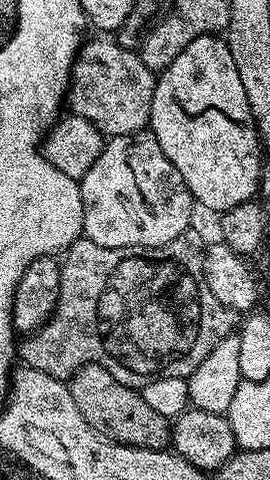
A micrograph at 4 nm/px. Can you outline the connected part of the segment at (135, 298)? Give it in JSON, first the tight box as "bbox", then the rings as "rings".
{"bbox":[19,227,238,387],"rings":[[[189,227],[186,231],[182,231],[182,235],[178,235],[178,239],[166,243],[160,249],[98,247],[98,243],[94,243],[90,238],[81,235],[63,254],[60,261],[60,298],[56,304],[56,310],[52,312],[52,316],[38,332],[27,334],[19,342],[19,360],[29,369],[42,371],[46,375],[63,382],[71,379],[83,365],[106,367],[106,371],[110,371],[110,375],[114,375],[114,379],[118,379],[118,383],[133,387],[142,387],[159,377],[182,377],[186,379],[196,370],[198,363],[202,363],[202,359],[206,359],[206,355],[210,355],[210,351],[214,351],[214,347],[219,341],[233,336],[238,325],[238,314],[233,309],[222,307],[222,303],[218,303],[218,299],[214,299],[214,295],[210,295],[210,287],[206,287],[206,279],[204,278],[205,248],[206,240],[204,241],[203,235],[196,230],[196,227]]]}

